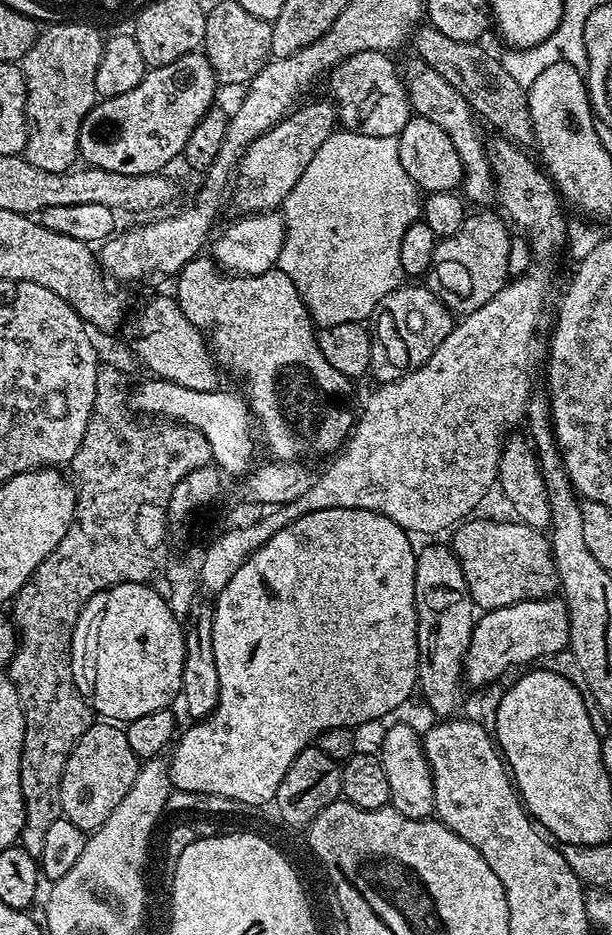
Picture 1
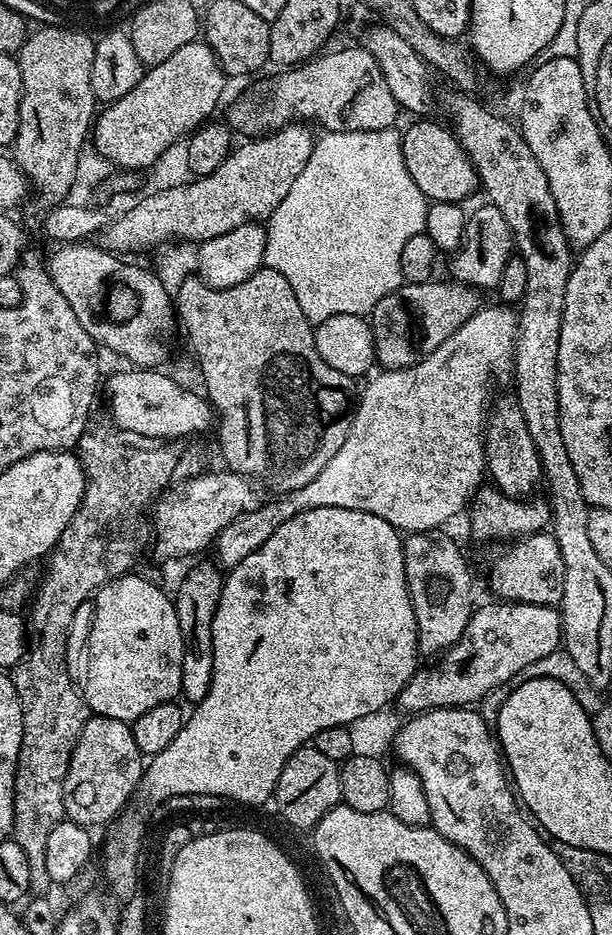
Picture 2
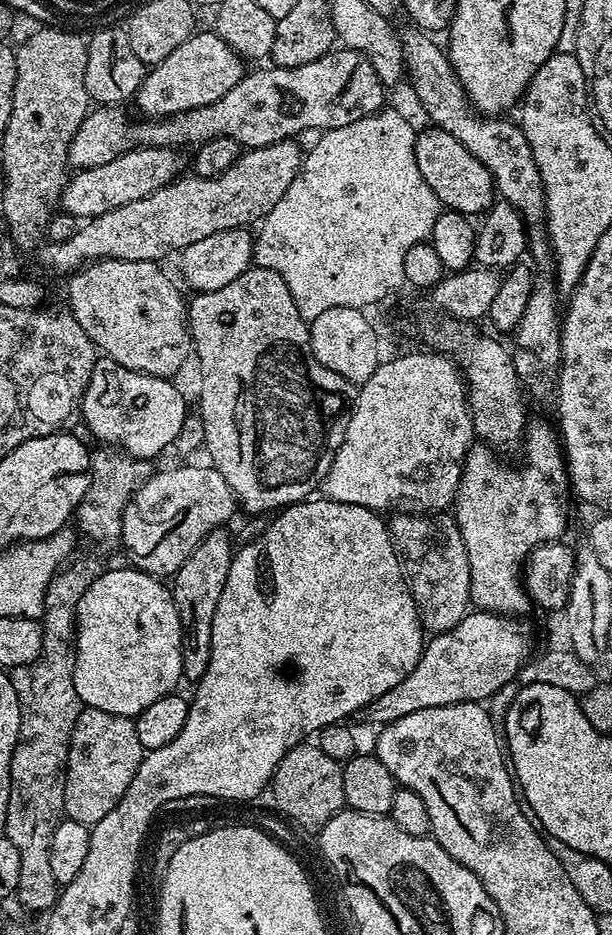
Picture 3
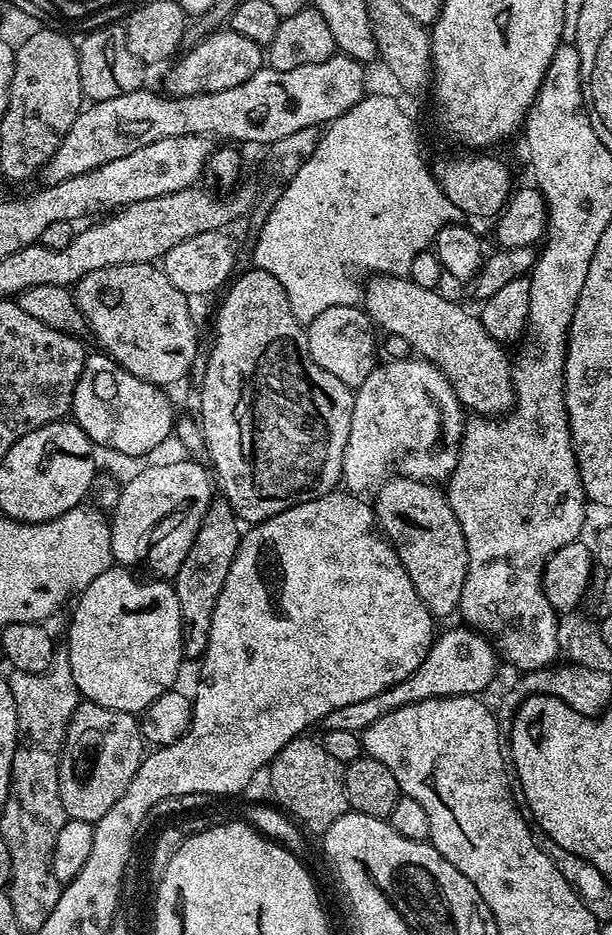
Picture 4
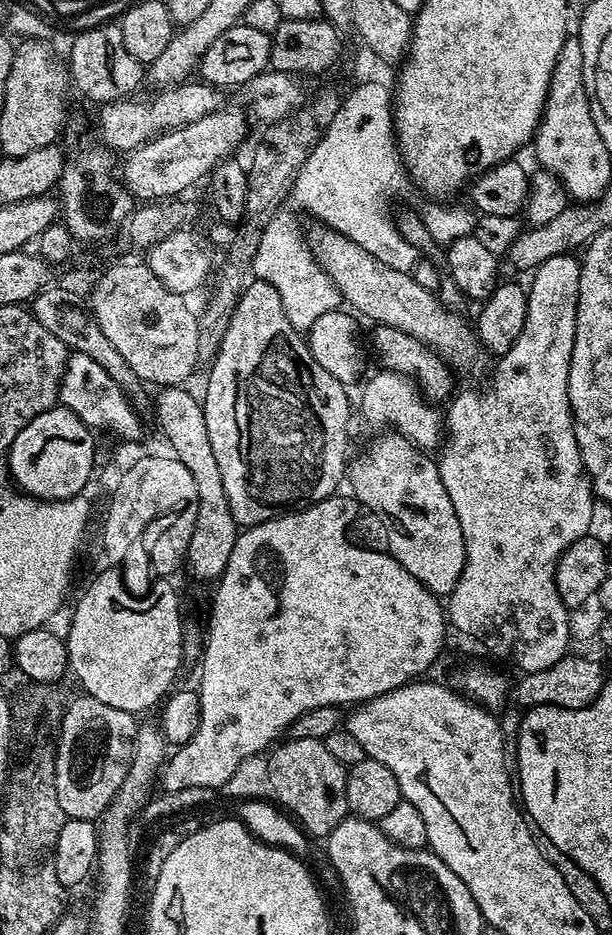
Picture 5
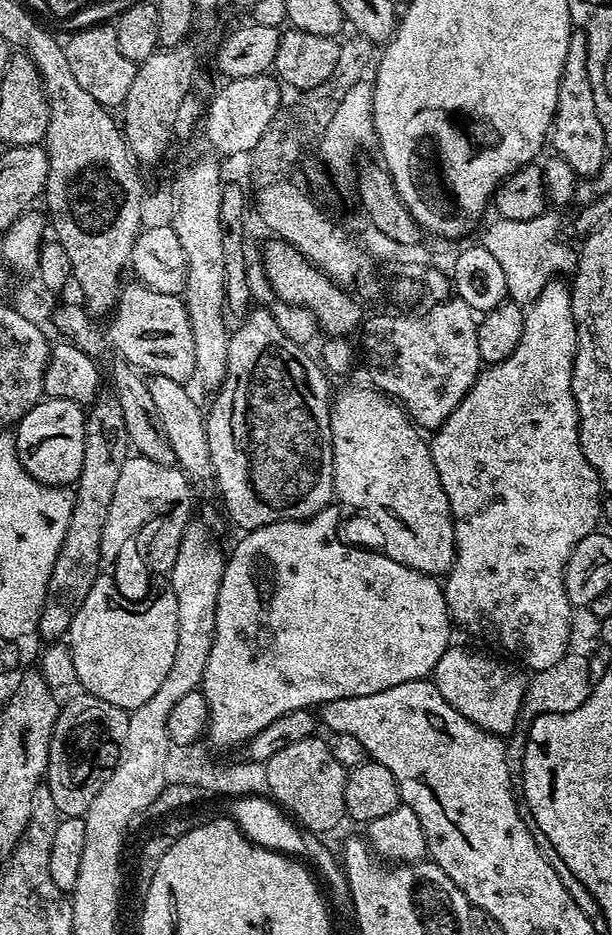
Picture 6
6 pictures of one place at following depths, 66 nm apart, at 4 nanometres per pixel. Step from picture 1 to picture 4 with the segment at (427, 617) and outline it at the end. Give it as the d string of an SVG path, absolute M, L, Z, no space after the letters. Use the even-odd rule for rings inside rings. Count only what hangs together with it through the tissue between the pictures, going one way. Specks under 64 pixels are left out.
M396 474L380 485L375 496L377 525L398 554L406 574L410 574L418 598L422 598L433 618L448 616L451 612L453 615L460 607L462 582L466 582L468 551L462 526L458 526L458 518L454 518L454 510L450 510L445 489L427 480L412 480Z

